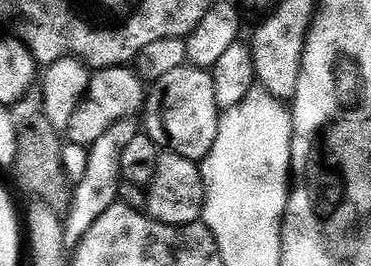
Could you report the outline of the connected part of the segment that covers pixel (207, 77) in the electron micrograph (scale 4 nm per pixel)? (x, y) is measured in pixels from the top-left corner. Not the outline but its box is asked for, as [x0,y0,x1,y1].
[143,64,222,163]

